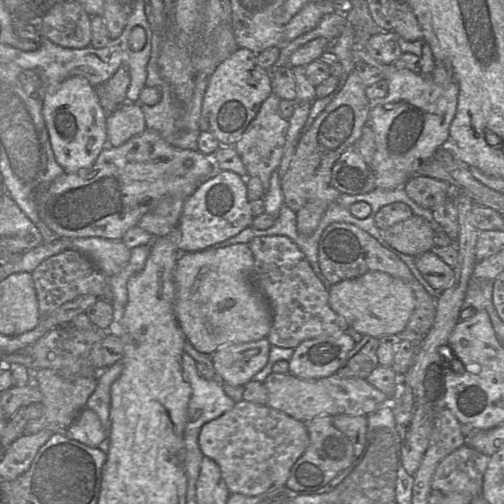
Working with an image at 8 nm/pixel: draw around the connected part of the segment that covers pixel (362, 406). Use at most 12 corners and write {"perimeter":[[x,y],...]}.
{"perimeter":[[271,373],[267,406],[303,422],[367,416],[391,399],[366,379]]}

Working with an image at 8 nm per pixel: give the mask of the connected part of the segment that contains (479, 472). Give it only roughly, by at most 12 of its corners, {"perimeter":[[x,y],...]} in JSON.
{"perimeter":[[467,445],[438,465],[432,491],[482,495],[489,458]]}

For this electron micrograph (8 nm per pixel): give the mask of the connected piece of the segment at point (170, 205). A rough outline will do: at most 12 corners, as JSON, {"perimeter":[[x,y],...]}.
{"perimeter":[[163,200],[137,227],[154,237],[174,231],[183,200]]}

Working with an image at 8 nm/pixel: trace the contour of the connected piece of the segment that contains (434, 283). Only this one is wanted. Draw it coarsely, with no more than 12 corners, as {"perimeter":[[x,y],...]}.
{"perimeter":[[430,250],[415,263],[439,293],[453,285],[454,269]]}

